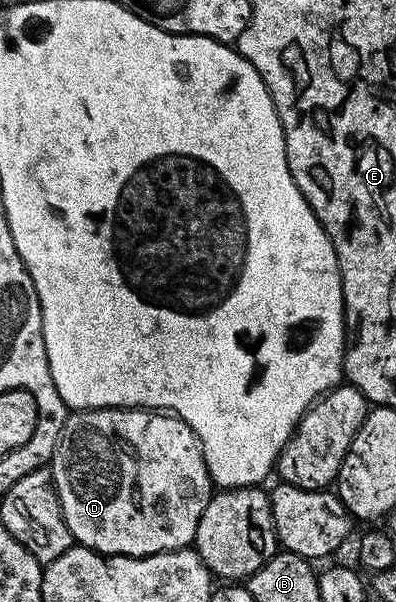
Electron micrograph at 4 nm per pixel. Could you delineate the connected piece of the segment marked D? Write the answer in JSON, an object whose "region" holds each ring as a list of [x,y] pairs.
{"region":[[[78,409],[70,412],[57,440],[57,449],[53,453],[51,468],[53,481],[57,485],[57,497],[61,501],[61,510],[74,542],[78,546],[93,549],[96,553],[104,553],[111,557],[150,557],[156,553],[166,553],[172,549],[192,546],[195,531],[199,527],[199,519],[215,492],[215,486],[213,480],[209,478],[207,463],[203,459],[203,451],[195,431],[191,431],[191,427],[187,427],[187,423],[183,423],[180,417],[152,409]]]}

